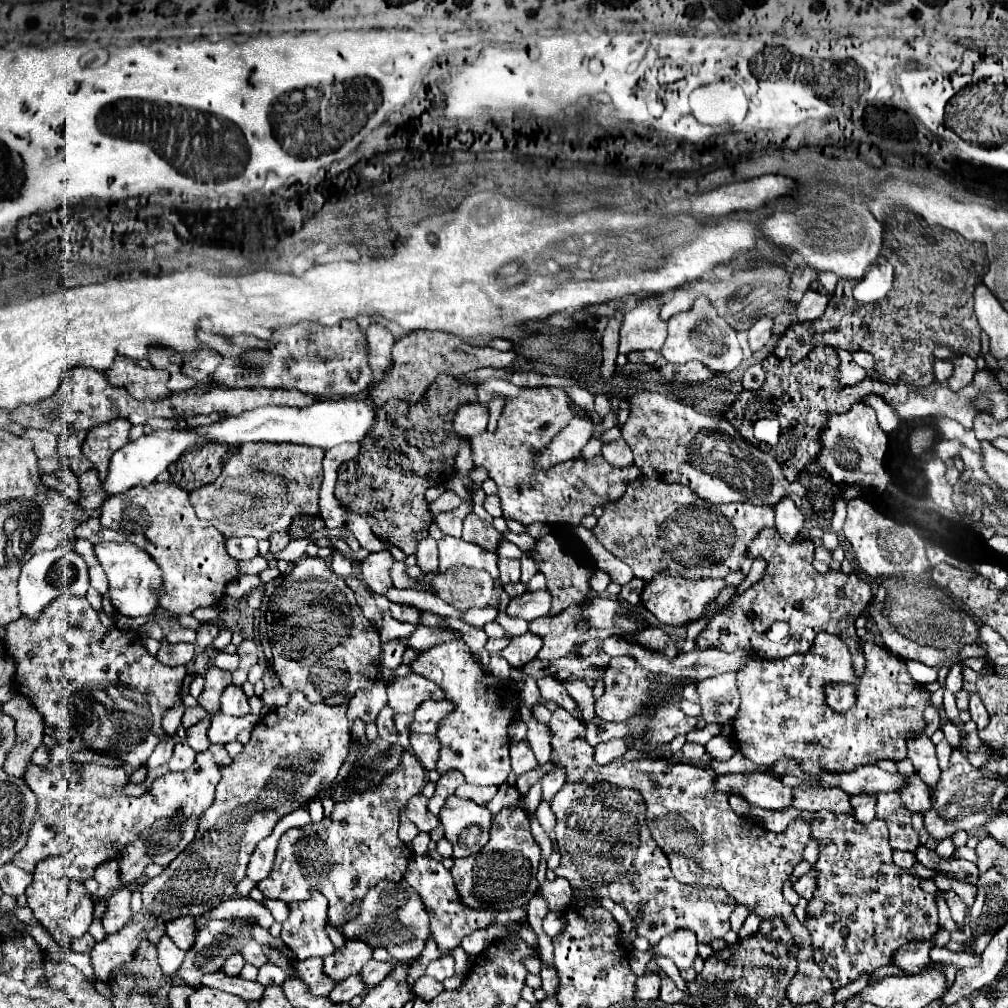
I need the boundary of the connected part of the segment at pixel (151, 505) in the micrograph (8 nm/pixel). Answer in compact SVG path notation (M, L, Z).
M155 481L155 483L151 483L151 487L135 487L135 491L127 491L127 495L119 495L119 497L115 495L115 497L105 499L101 505L99 519L101 519L103 527L123 531L123 535L129 543L147 551L151 555L151 559L159 565L159 569L163 571L163 575L161 575L163 587L159 589L157 603L159 603L159 607L171 611L173 615L189 615L197 607L207 607L207 605L219 603L219 599L223 597L225 585L231 583L239 575L237 561L233 557L229 557L225 551L223 535L219 535L219 531L215 531L211 527L211 523L197 519L193 507L189 503L187 491L177 487L171 481Z

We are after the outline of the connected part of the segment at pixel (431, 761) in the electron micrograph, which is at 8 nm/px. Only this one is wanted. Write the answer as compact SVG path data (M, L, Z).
M411 733L409 735L411 741L411 753L423 763L423 767L427 771L435 769L437 757L439 757L439 741L435 735L419 735L419 733Z

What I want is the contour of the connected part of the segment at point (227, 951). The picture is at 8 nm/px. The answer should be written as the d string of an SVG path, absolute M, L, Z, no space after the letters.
M223 919L223 921L207 921L199 927L199 933L197 933L197 939L195 939L195 945L187 951L181 967L177 969L177 977L187 983L189 987L199 987L201 985L201 977L207 975L207 973L215 973L215 971L221 971L225 959L229 955L235 955L235 953L241 953L241 943L251 939L249 935L249 927L251 925L257 925L255 919Z

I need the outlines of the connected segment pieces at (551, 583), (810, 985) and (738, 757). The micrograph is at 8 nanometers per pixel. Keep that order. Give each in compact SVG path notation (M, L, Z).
M545 535L545 537L539 537L535 541L535 547L529 551L531 559L537 563L539 571L547 577L547 589L551 591L553 595L553 607L551 607L551 615L555 613L561 613L565 611L567 607L575 605L575 603L583 603L587 599L587 595L591 593L591 587L589 587L589 577L593 575L594 570L587 566L579 564L571 553L563 551L563 543L561 541L555 541L553 535Z
M799 945L797 963L799 963L799 971L791 979L791 985L787 987L787 997L791 999L791 1003L795 1003L795 1005L809 1003L809 1001L821 999L827 993L835 993L831 981L815 965L813 949L809 951L809 945L805 945L805 951L803 951L803 945Z
M735 751L735 755L727 761L717 761L713 759L709 763L709 767L715 773L753 773L753 771L763 771L763 767L757 767L755 763L751 763L749 759L745 759L739 751Z

